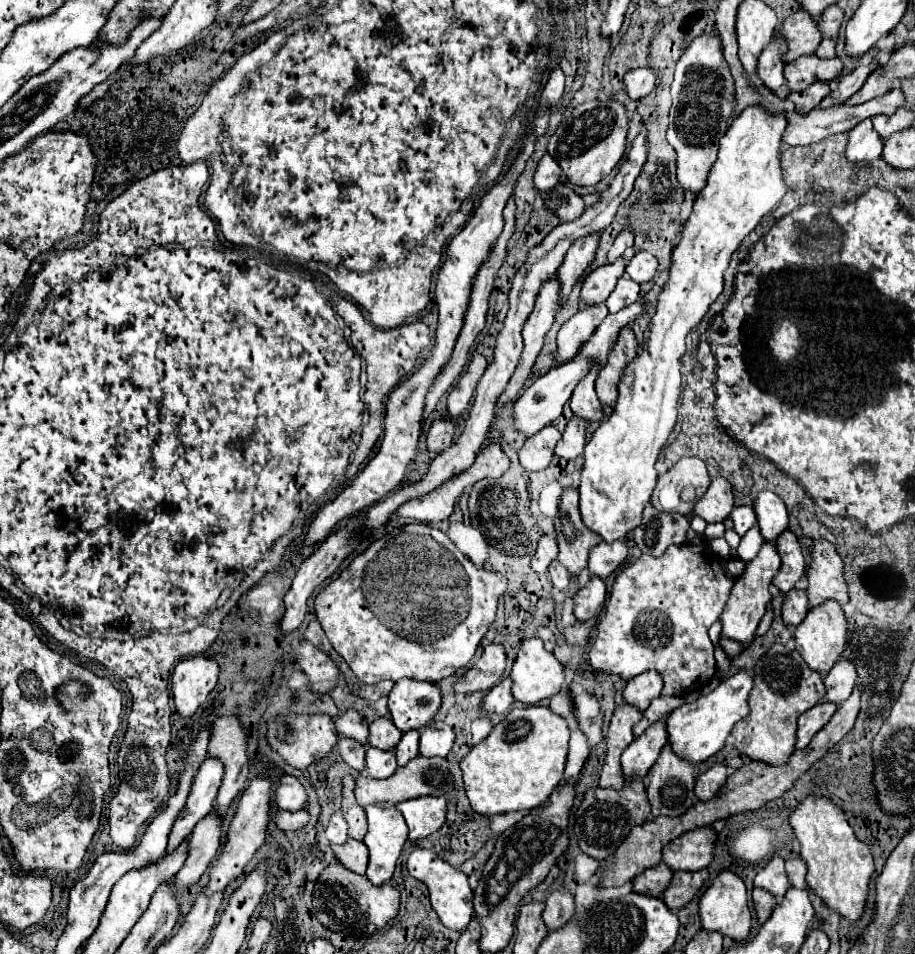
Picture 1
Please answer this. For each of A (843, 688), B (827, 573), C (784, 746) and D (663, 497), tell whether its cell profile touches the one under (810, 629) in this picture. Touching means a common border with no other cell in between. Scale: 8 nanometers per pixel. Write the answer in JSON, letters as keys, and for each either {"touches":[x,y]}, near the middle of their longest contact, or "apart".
{"A":{"touches":[833,665]},"B":{"touches":[827,601]},"C":{"touches":[806,662]},"D":"apart"}

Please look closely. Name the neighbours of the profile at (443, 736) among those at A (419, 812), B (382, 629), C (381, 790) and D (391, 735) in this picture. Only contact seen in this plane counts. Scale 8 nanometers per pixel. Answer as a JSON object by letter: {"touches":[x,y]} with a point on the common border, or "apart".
{"A":"apart","B":"apart","C":{"touches":[432,756]},"D":"apart"}

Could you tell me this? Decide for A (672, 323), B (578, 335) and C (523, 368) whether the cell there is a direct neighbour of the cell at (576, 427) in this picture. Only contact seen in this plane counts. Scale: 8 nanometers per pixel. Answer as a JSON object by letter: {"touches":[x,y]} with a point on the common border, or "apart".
{"A":{"touches":[583,450]},"B":"apart","C":"apart"}

